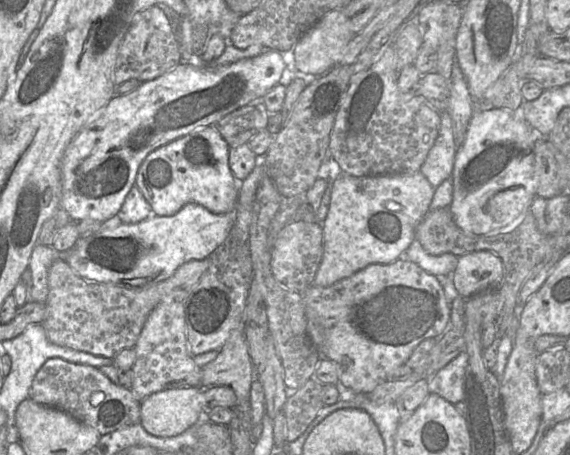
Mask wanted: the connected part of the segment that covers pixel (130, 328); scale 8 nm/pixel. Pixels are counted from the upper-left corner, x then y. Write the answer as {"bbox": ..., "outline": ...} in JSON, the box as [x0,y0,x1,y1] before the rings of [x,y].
{"bbox":[42,258,208,359],"outline":[[[207,258],[190,260],[163,281],[129,289],[86,280],[65,259],[57,259],[49,269],[46,313],[42,326],[54,344],[113,359],[123,349],[134,347],[148,315],[159,303],[184,303],[208,266]]]}

